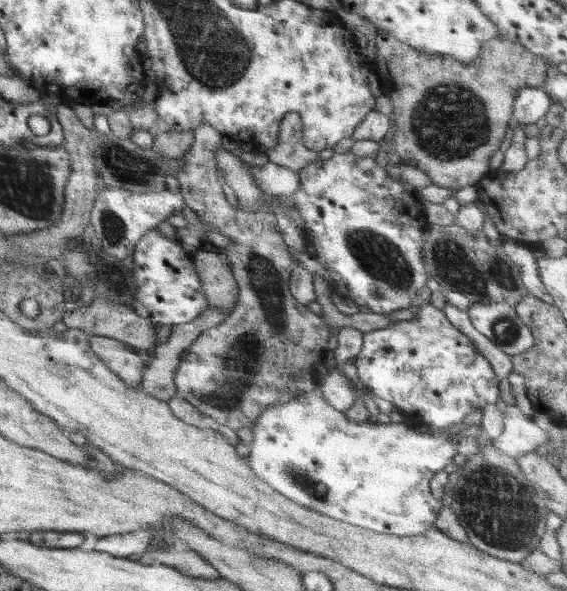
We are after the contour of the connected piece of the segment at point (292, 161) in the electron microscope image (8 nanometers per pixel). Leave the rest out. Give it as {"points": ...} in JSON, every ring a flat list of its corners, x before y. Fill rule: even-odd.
{"points":[[287,113,279,125,279,143,265,152,268,161,298,172,319,159,318,152,305,147,302,129,299,113]]}

